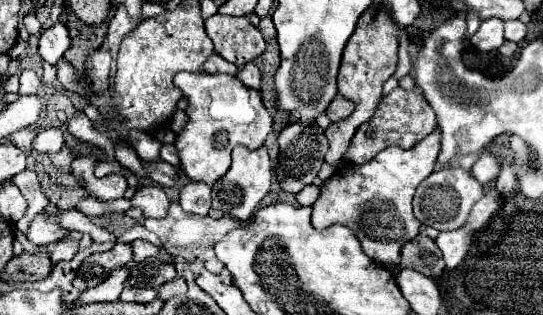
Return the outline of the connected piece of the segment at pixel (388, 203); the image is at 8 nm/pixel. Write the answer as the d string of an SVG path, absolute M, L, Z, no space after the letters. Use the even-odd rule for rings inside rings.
M439 130L431 132L427 138L417 142L411 150L385 148L373 160L365 164L343 162L335 174L323 184L321 196L313 204L311 222L317 230L343 224L349 226L361 242L363 252L377 260L397 260L401 244L413 240L419 232L419 220L413 216L413 194L417 186L433 172L433 164L439 154Z

